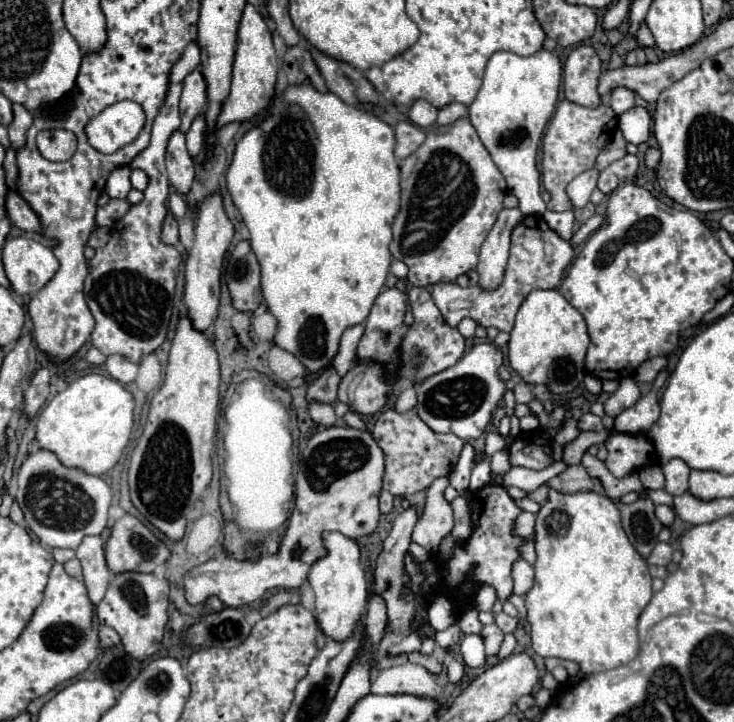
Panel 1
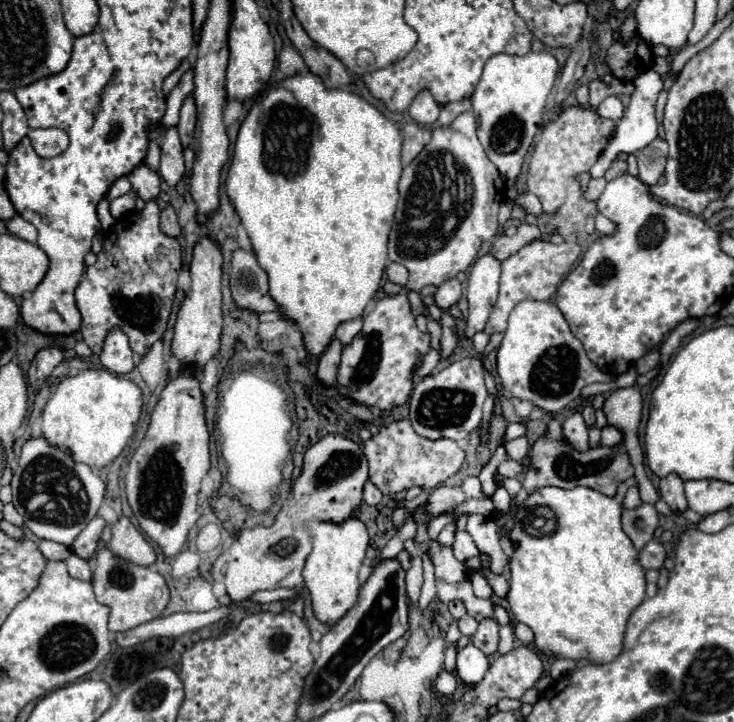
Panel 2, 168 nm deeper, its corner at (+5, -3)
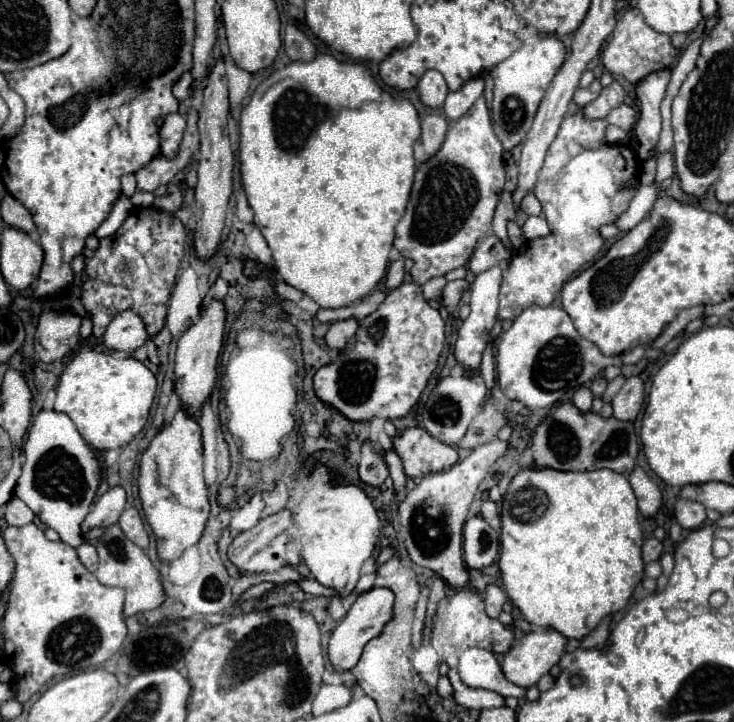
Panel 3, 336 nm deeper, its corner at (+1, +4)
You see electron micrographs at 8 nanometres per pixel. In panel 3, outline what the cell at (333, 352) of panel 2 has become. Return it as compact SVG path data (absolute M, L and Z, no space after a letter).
M356 318L334 322L330 326L330 330L326 332L326 344L334 350L340 350L356 334L356 330L358 330L358 320Z

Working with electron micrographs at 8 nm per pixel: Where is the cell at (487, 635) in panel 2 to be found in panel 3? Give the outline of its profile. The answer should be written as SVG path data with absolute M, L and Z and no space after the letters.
M488 584L484 590L484 596L486 596L486 614L492 618L498 618L498 614L502 612L502 606L506 602L504 590L496 584Z

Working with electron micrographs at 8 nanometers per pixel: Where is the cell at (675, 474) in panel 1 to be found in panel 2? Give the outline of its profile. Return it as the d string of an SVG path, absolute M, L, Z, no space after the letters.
M676 473L662 477L658 489L660 489L660 497L672 507L672 511L678 513L688 507L686 497L684 497L684 481Z

